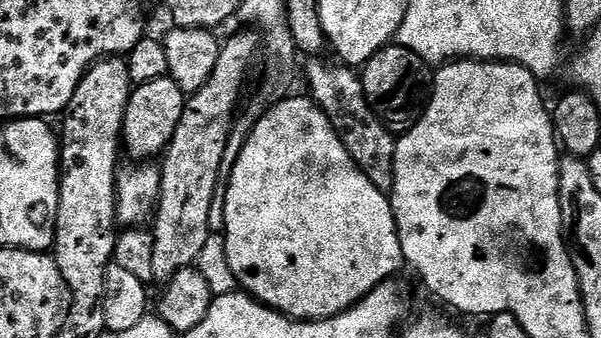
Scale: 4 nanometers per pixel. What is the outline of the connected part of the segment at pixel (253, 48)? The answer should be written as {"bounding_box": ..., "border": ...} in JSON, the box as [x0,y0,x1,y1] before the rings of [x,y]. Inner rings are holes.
{"bounding_box":[149,33,259,279],"border":[[[253,33],[224,38],[219,63],[215,63],[211,79],[186,100],[179,127],[175,127],[175,135],[160,158],[161,190],[151,221],[153,251],[149,255],[149,268],[154,278],[168,279],[181,269],[190,268],[211,234],[209,216],[211,203],[219,193],[219,163],[223,163],[223,151],[230,145],[229,133],[235,124],[237,100],[241,97],[245,76],[253,65],[257,49],[259,53],[259,37]]]}

